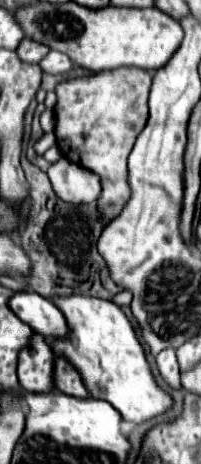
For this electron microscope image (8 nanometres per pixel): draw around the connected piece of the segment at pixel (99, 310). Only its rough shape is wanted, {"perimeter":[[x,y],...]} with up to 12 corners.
{"perimeter":[[52,296],[70,340],[50,346],[124,420],[172,406],[120,306]]}

